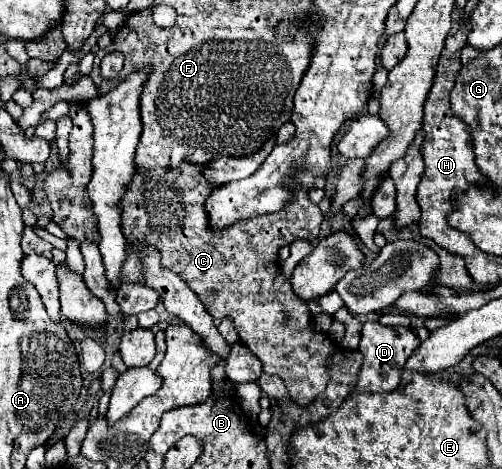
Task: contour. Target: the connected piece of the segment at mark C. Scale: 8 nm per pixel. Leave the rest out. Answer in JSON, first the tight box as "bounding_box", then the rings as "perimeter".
{"bounding_box":[120,163,336,407],"perimeter":[[[182,163],[182,167],[176,169],[134,169],[136,171],[132,175],[132,181],[126,187],[124,197],[120,199],[120,227],[128,243],[126,261],[120,271],[120,283],[142,283],[142,263],[138,259],[138,253],[134,253],[132,245],[134,241],[150,243],[154,249],[160,251],[162,267],[182,277],[188,283],[188,287],[194,289],[194,293],[200,297],[200,301],[214,319],[228,317],[234,321],[240,341],[262,361],[264,373],[278,375],[286,383],[286,389],[290,391],[290,397],[298,407],[310,405],[326,389],[326,363],[328,357],[334,355],[336,345],[326,333],[316,331],[308,305],[294,295],[290,281],[280,271],[278,251],[296,239],[314,241],[320,235],[320,225],[324,219],[320,207],[312,205],[312,201],[308,199],[308,191],[298,191],[298,199],[294,199],[294,203],[290,203],[286,211],[276,211],[274,215],[256,215],[254,219],[242,219],[242,223],[234,223],[234,227],[226,227],[226,231],[210,231],[210,221],[206,219],[204,203],[210,197],[210,191],[214,191],[214,183],[202,177],[204,167],[198,167],[198,163]]]}

